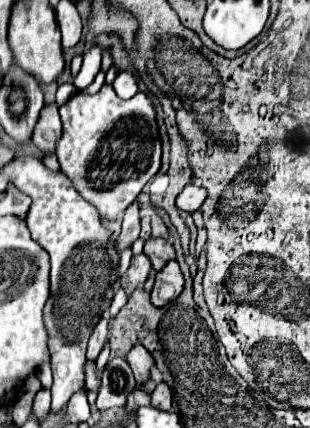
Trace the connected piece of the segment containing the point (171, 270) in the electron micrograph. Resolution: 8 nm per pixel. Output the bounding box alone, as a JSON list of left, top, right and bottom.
[158,260,184,294]

